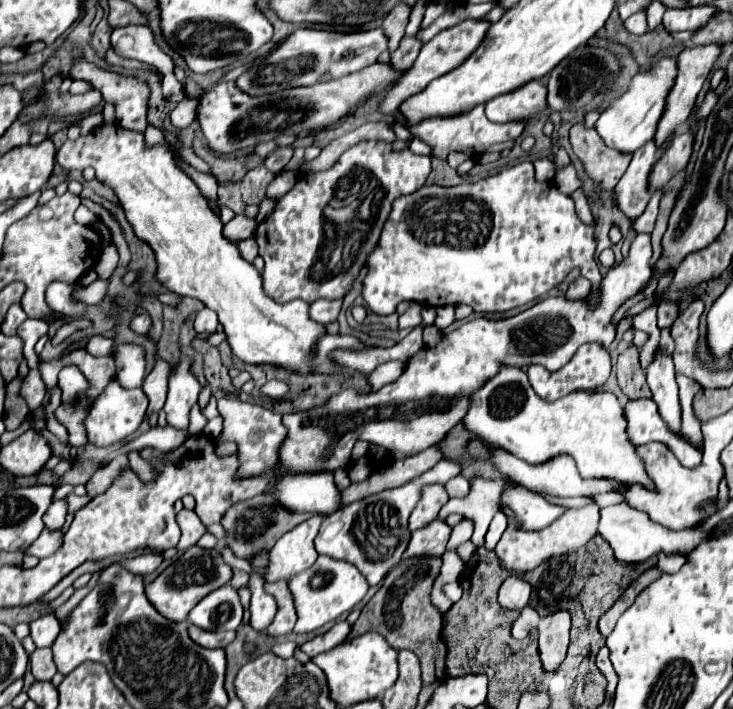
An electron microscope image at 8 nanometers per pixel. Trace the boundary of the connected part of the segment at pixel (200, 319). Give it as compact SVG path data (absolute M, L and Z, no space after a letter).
M203 308L197 314L197 318L195 318L195 330L197 330L197 334L213 334L217 330L217 324L219 324L217 316L209 308Z

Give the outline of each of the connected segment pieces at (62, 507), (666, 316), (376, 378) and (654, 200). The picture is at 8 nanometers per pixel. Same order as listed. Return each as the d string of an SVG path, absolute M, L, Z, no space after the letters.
M55 500L55 502L47 508L47 512L43 514L45 528L51 530L51 532L59 530L59 528L63 526L63 522L65 522L65 514L67 514L67 504L65 504L63 500Z
M661 302L661 306L657 308L657 314L659 314L659 322L657 326L660 329L669 328L673 322L675 322L675 312L679 310L679 304L677 302Z
M385 362L381 366L377 366L373 372L371 372L371 388L377 390L377 388L382 388L386 384L389 384L391 380L397 380L403 372L405 364L403 362Z
M656 191L649 201L645 212L633 222L634 231L639 233L652 233L659 212L659 202L663 192Z

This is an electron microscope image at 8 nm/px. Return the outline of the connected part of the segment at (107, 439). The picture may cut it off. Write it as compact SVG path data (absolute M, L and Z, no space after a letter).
M111 382L105 392L101 396L97 396L97 400L93 402L89 416L85 420L85 428L87 428L87 438L91 444L95 446L111 446L119 440L125 440L127 436L131 436L139 424L145 418L147 412L147 396L141 388L135 390L125 390L119 386L119 382Z

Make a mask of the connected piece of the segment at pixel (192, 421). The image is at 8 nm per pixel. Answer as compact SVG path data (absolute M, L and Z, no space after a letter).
M193 404L191 416L189 416L189 428L187 428L189 434L199 434L205 428L205 424L207 424L207 418L201 414L199 404Z

